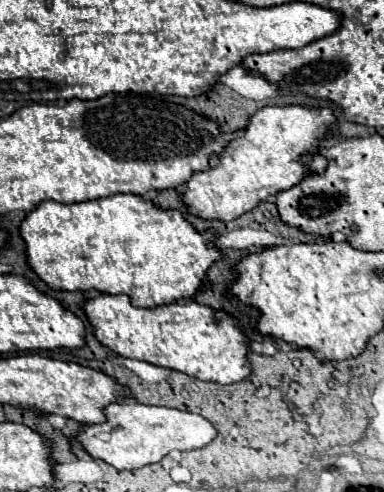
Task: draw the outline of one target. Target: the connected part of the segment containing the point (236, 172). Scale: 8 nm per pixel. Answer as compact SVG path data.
M300 105L258 109L244 133L228 141L222 153L214 153L206 171L196 171L190 177L182 193L182 203L190 215L202 219L232 221L240 217L260 201L296 185L308 171L322 173L326 169L328 161L312 155L312 151L318 149L330 125L334 125L332 109L306 109Z

